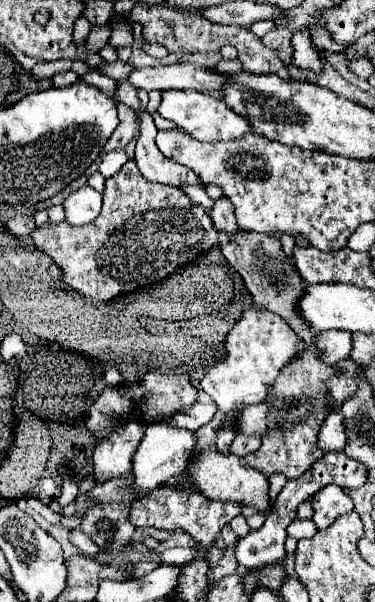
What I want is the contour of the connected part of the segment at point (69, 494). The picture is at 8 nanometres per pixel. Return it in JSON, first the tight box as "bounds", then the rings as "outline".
{"bounds":[58,467,78,508],"outline":[[[63,467],[60,470],[63,476],[63,484],[58,498],[59,505],[64,508],[67,504],[71,503],[78,494],[78,484],[67,474],[67,468]]]}

